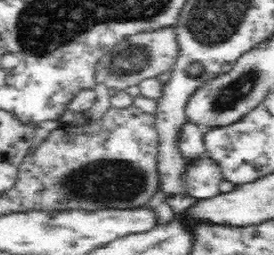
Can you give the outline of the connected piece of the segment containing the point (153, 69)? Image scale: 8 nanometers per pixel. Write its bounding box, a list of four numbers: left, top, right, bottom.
[94,28,179,91]

